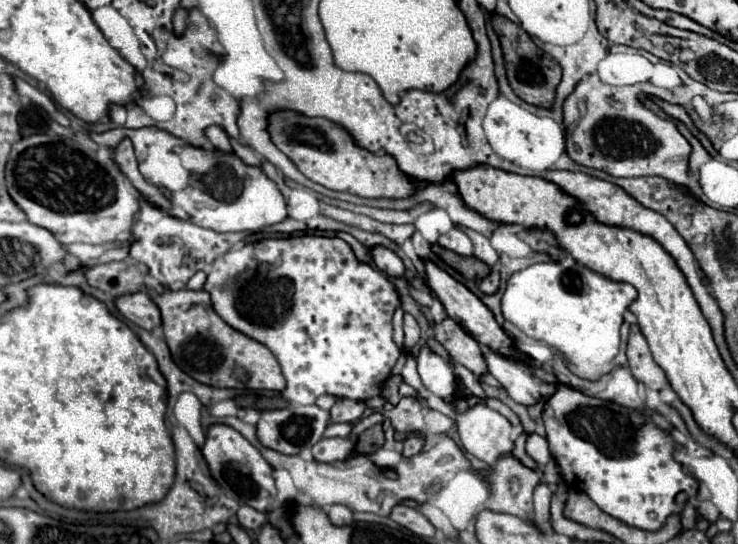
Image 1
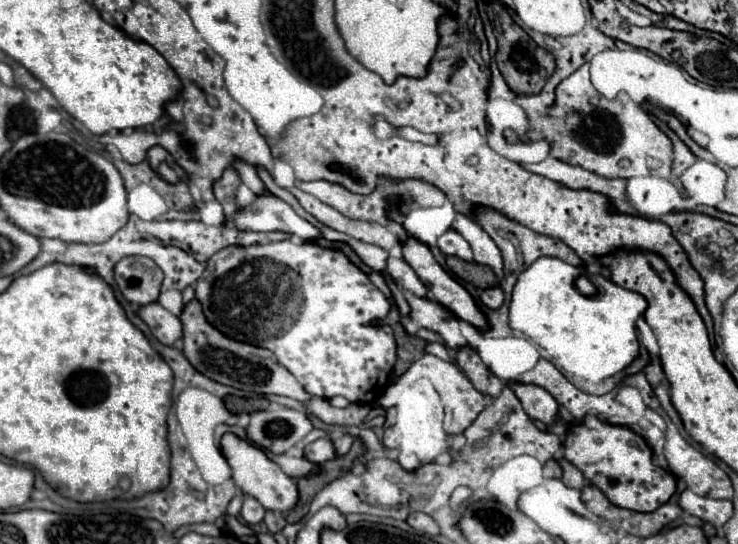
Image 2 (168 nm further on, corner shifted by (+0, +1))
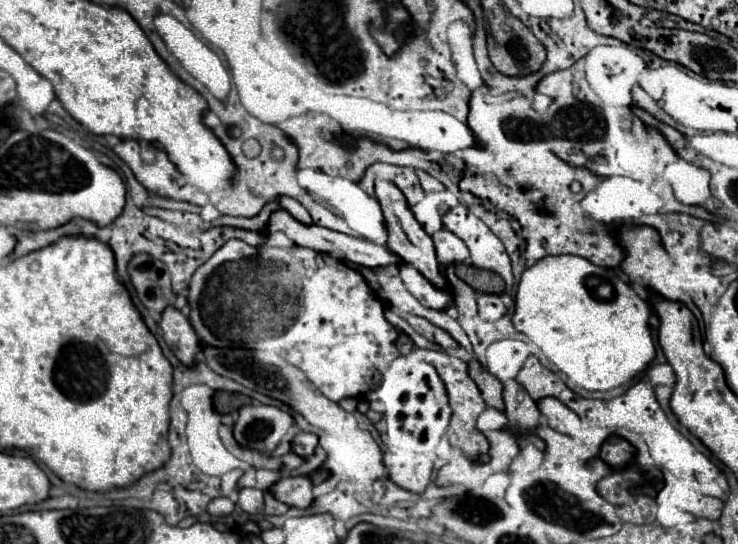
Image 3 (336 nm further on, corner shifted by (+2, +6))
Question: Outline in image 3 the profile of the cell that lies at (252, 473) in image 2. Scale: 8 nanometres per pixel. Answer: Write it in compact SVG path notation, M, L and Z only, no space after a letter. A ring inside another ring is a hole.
M283 477L271 487L271 491L289 507L307 509L313 503L313 483L309 477Z

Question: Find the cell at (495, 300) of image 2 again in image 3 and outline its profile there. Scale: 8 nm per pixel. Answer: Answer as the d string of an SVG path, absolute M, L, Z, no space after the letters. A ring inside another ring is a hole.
M487 293L477 295L477 309L479 309L479 317L483 321L491 321L491 323L499 321L507 313L501 297L499 295L487 295Z

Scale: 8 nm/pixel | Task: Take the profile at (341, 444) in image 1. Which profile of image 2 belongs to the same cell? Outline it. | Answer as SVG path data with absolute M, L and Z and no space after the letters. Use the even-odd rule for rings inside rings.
M329 438L315 440L305 448L305 458L315 462L315 464L323 464L323 462L335 458L335 456L337 456L337 452L335 452L335 446L333 446L333 442Z

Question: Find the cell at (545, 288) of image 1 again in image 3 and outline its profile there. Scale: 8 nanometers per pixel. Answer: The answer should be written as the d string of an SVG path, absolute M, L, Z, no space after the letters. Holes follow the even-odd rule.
M549 255L537 261L521 275L515 295L513 325L531 343L535 343L543 351L543 355L561 371L561 376L558 376L565 383L568 383L569 379L585 391L609 391L613 387L629 383L637 373L645 371L649 363L655 359L649 315L651 315L649 303L643 301L629 287L629 283L625 283L617 275L611 275L609 269L597 267L591 261L577 255L555 255L555 257ZM589 277L601 277L603 281L611 281L615 289L613 299L599 299L595 291L587 285Z

